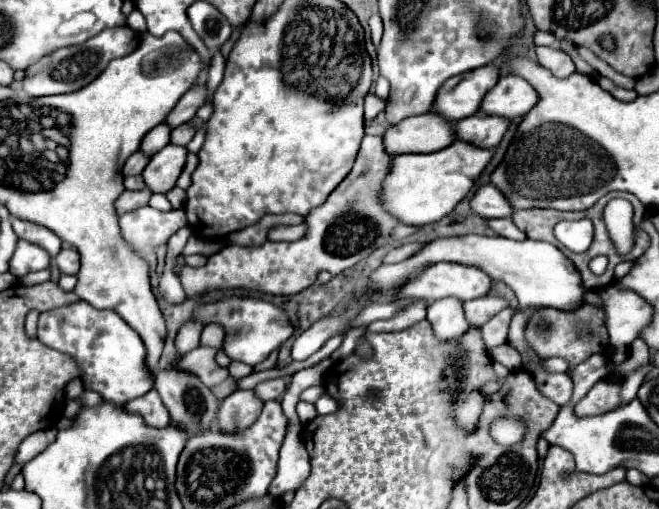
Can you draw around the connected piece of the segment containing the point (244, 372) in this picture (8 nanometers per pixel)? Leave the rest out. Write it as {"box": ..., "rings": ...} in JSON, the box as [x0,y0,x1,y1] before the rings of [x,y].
{"box":[228,361,253,379],"rings":[[[238,361],[231,362],[228,369],[230,371],[230,376],[236,377],[236,379],[241,379],[253,372],[253,368],[251,368],[249,365]]]}

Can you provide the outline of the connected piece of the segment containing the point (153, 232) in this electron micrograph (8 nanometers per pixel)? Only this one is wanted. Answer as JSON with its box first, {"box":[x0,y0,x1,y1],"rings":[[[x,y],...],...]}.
{"box":[120,205,188,253],"rings":[[[146,205],[120,217],[122,239],[138,253],[166,245],[168,239],[184,225],[188,225],[184,209],[172,209],[164,213]]]}

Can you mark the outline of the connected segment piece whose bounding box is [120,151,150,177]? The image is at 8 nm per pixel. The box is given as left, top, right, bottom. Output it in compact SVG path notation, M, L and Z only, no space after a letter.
M138 151L138 153L134 153L134 155L130 155L130 157L126 159L124 167L120 169L122 177L128 177L128 175L140 175L148 161L150 161L150 157L146 157L146 155L144 155L144 153L140 153L140 151Z

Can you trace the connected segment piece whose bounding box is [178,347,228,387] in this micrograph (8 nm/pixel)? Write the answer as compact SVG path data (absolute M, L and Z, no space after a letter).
M198 347L192 353L184 355L180 359L180 367L186 371L196 373L206 387L218 385L218 381L224 381L228 377L228 369L220 367L216 363L216 353L220 349L210 349L210 347Z

